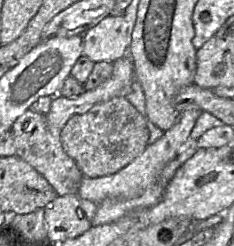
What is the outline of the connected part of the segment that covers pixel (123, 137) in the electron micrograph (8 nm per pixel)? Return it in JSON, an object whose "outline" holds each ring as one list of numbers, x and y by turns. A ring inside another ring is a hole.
{"outline":[[115,97,94,105,84,113,72,116,60,131,59,136,64,151,76,162,84,177,104,177,117,173,145,150,149,140,148,120,126,97]]}

